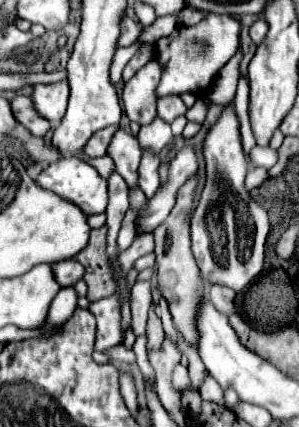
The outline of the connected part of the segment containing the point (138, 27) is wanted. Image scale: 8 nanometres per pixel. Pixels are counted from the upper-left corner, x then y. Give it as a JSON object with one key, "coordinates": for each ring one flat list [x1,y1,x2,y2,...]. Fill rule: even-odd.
{"coordinates":[[126,18,126,20,122,22,120,46,130,46,130,44,134,44,134,42,140,38,142,30,144,30,144,26,142,26,140,22,136,22,136,20,132,20,132,18]]}

